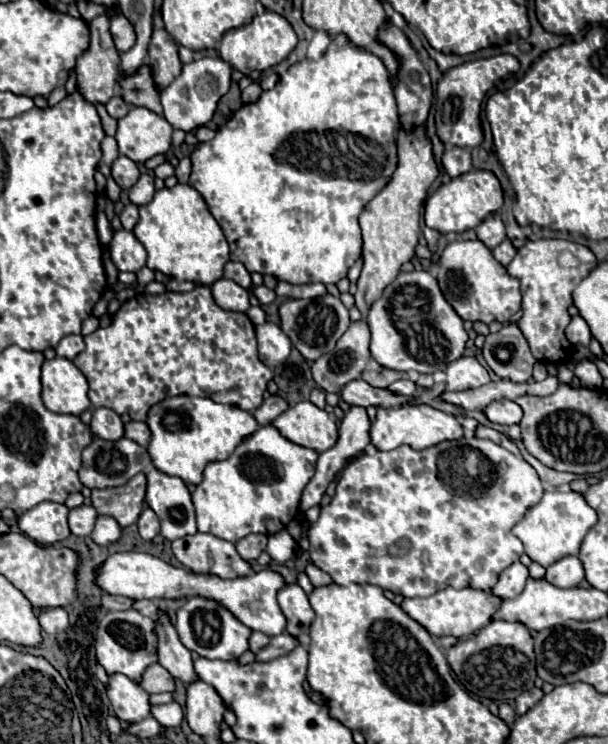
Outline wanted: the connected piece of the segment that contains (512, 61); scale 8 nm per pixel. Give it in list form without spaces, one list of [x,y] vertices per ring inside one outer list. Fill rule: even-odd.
[[[500,54],[492,58],[464,62],[460,66],[450,68],[444,72],[438,86],[436,86],[436,102],[434,102],[434,120],[436,120],[436,134],[442,142],[474,148],[482,142],[482,128],[480,128],[480,108],[486,92],[506,74],[518,72],[520,62],[512,54]]]

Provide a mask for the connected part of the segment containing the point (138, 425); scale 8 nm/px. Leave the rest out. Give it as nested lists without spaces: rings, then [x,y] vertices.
[[[128,422],[124,424],[126,430],[126,438],[138,442],[140,446],[146,446],[146,442],[150,442],[150,428],[146,426],[146,422]]]

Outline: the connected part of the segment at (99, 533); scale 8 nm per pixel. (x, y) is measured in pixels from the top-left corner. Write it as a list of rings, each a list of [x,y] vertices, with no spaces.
[[[98,516],[94,532],[92,532],[92,540],[100,546],[108,546],[112,542],[118,542],[122,536],[122,526],[118,526],[118,522],[114,522],[114,518],[110,516]]]

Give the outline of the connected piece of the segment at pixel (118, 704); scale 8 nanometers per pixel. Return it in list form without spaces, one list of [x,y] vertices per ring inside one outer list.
[[[122,674],[108,676],[108,698],[118,720],[126,724],[142,722],[150,716],[150,700],[146,690]]]

